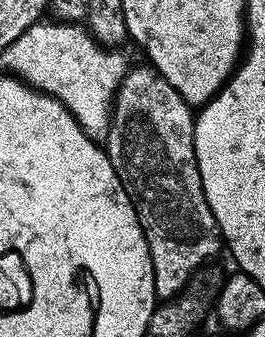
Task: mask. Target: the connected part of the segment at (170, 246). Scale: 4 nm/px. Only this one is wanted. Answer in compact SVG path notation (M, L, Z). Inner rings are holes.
M147 64L144 65L138 66L137 69L136 66L129 68L122 79L122 83L118 87L116 100L112 103L112 122L108 128L106 152L110 159L110 163L114 167L114 171L118 171L118 179L122 183L122 187L126 187L126 191L134 203L136 214L140 220L140 226L146 235L146 243L150 247L150 259L154 263L154 287L156 288L156 296L160 299L171 299L185 292L196 274L211 262L208 260L210 260L219 249L222 249L222 238L220 236L218 223L214 219L214 211L210 211L210 203L206 203L206 191L202 191L202 175L198 175L198 159L194 155L193 106L184 102L182 95L178 95L178 91L174 91L174 87L170 87L170 83L166 83L166 79L159 71L149 67Z

